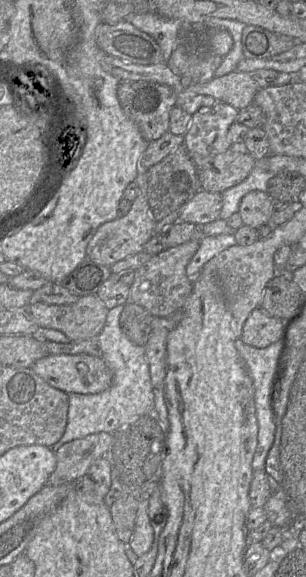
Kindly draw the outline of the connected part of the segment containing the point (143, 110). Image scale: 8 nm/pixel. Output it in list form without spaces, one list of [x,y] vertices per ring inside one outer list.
[[[120,82],[118,100],[126,115],[138,126],[143,138],[152,142],[169,131],[170,112],[178,94],[155,82]]]

